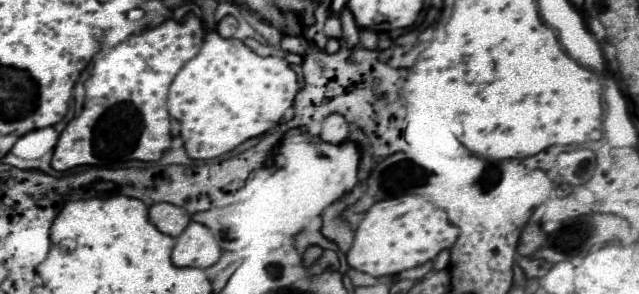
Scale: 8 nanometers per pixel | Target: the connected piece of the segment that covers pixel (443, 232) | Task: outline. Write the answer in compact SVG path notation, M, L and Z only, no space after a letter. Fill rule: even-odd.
M404 194L398 198L380 200L364 214L346 258L348 266L370 276L394 276L402 270L434 260L440 250L450 250L458 236L460 228L448 220L446 210L422 194Z

